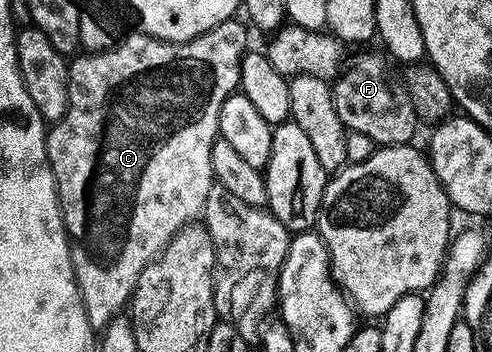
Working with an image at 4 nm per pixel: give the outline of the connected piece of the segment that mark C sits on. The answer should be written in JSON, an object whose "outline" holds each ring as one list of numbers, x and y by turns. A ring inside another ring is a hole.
{"outline":[[240,19,224,21,218,27,214,27,212,32,204,33,194,41,160,41,146,32,135,31,136,33,130,34,128,38,125,36,123,39,117,40,111,49,101,53,85,52,83,55,71,58,68,67,68,89,96,89,96,93,100,93,100,97,108,97,108,109,104,109,104,149,100,149,100,161,96,161,96,177,92,177,92,221,88,221,85,225,81,225,81,223,72,225,72,229,76,229,76,233,88,233,88,237,70,239,70,241,84,241,84,245,80,245,80,253,76,253,76,260,72,262,72,270,76,276,76,286,84,304,86,319,93,330,103,331,107,328,109,323,123,310,120,308,123,305,125,308,131,302,132,292,138,283,138,275,142,275,144,268,160,256,160,252,170,243,172,236,182,226,193,224,204,212,204,204,214,184,210,155,220,132,218,127,220,105,230,93,237,92,240,83,240,68,250,49,248,33,244,30,245,22,241,21],[100,201,112,201,112,249,108,249,108,245,104,245,104,249,100,249,100,245,96,243,96,241,100,241,100,233,104,233,104,221,100,221,100,213,104,213,104,209,100,209]]}

